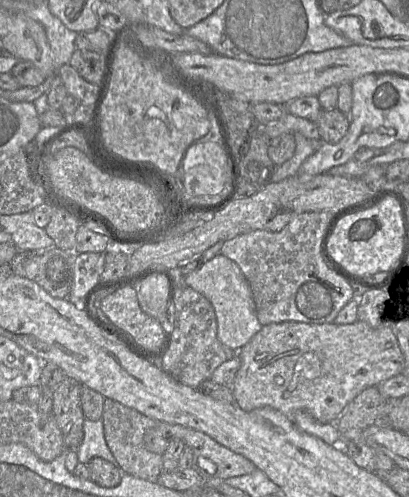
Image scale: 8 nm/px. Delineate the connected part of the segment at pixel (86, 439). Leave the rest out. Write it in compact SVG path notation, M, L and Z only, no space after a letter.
M102 418L97 421L85 419L83 432L83 440L76 452L78 461L88 464L94 457L103 458L119 469L122 478L126 472L119 466L106 444Z

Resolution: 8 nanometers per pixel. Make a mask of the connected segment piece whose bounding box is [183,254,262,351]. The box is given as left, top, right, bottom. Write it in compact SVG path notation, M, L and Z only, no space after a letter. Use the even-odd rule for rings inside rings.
M218 254L183 276L183 283L212 304L217 320L217 337L224 346L239 351L261 330L249 283L239 266L229 258Z

